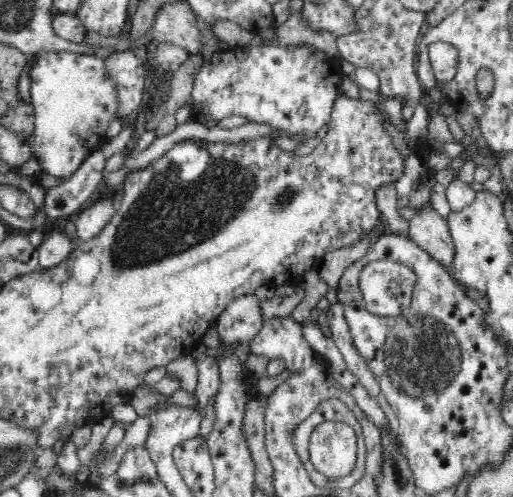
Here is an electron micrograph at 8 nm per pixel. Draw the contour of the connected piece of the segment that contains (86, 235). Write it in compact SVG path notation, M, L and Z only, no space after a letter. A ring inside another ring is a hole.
M111 199L93 202L91 206L81 209L72 217L77 238L83 242L100 234L114 214L114 204Z

